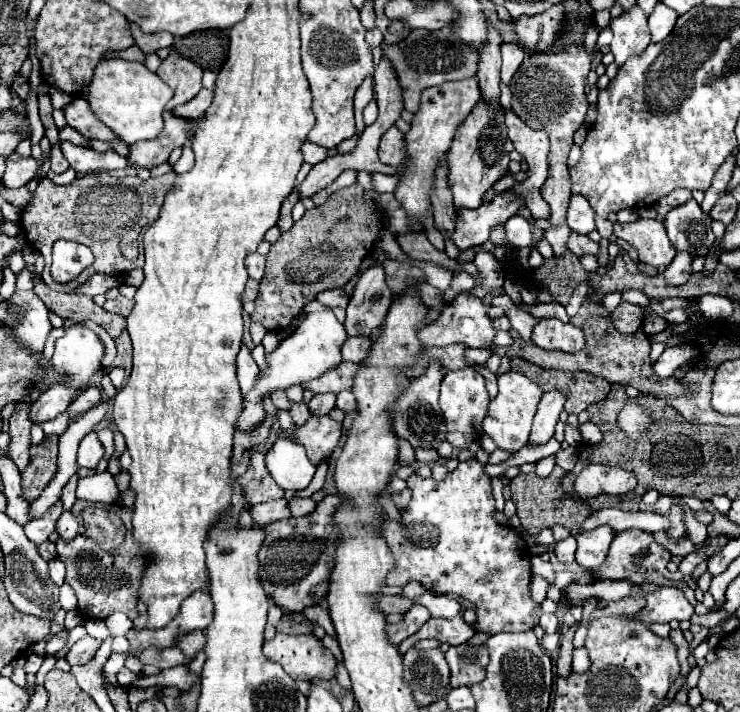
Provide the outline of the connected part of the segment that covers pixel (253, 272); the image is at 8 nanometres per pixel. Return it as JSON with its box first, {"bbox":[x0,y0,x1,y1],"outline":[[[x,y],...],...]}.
{"bbox":[246,252,266,280],"outline":[[[258,252],[254,254],[248,254],[246,256],[246,270],[248,270],[248,276],[254,278],[254,280],[260,280],[264,276],[264,264],[266,264],[266,258]]]}

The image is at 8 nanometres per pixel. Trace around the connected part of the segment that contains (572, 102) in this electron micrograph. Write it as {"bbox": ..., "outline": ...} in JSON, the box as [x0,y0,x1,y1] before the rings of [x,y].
{"bbox":[510,46,594,226],"outline":[[[566,46],[552,56],[526,56],[522,66],[518,68],[510,90],[512,90],[512,110],[530,126],[530,128],[544,128],[550,136],[550,174],[540,188],[542,198],[548,202],[552,214],[548,218],[550,226],[564,226],[566,224],[566,210],[570,202],[570,188],[568,188],[568,166],[566,158],[572,148],[572,136],[578,126],[584,122],[588,100],[584,94],[586,78],[590,72],[590,60],[594,52],[586,52],[584,46]]]}

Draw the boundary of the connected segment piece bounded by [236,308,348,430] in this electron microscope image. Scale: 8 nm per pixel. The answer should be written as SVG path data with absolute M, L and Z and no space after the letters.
M324 308L324 310L306 314L306 318L300 322L300 326L288 338L284 338L272 354L266 356L268 372L264 376L260 374L252 392L244 394L244 410L238 418L236 428L248 430L264 420L264 408L262 408L264 394L272 394L274 390L286 390L288 386L294 386L294 384L304 384L312 378L322 376L326 370L338 366L342 362L340 348L346 342L346 338L348 336L344 332L344 326L336 320L332 308Z

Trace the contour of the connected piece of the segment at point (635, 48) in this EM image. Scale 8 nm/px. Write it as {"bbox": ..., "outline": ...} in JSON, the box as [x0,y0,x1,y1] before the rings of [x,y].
{"bbox":[610,6,650,66],"outline":[[[634,6],[632,10],[614,18],[610,28],[614,32],[610,50],[612,50],[614,62],[618,66],[622,66],[630,56],[642,54],[646,50],[646,46],[650,44],[646,16],[644,16],[644,12],[640,12],[638,6]]]}

